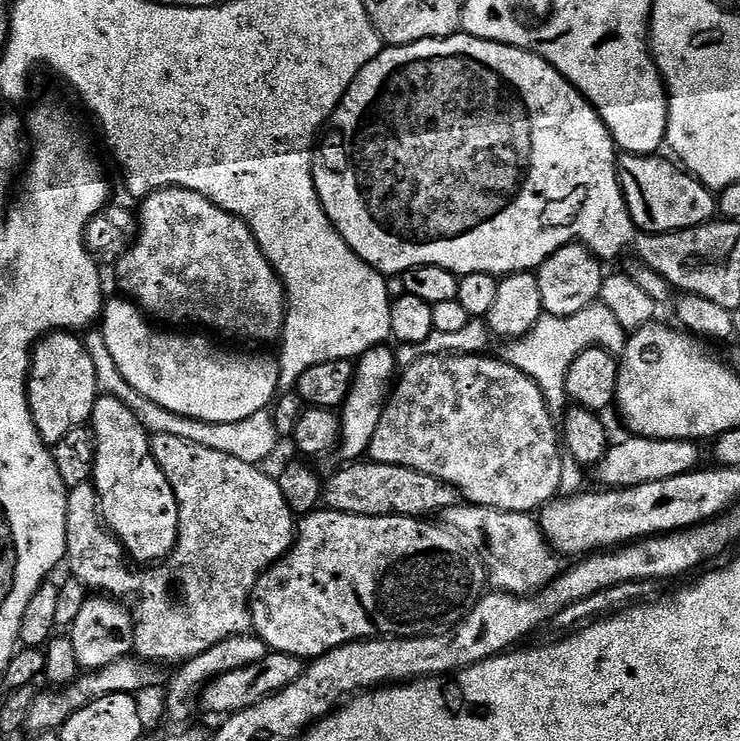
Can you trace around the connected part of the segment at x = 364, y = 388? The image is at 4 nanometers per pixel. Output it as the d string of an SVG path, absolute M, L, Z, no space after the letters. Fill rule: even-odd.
M388 346L371 348L355 361L355 366L356 377L342 406L342 443L338 448L339 454L344 455L348 462L359 461L367 453L398 376L396 353Z

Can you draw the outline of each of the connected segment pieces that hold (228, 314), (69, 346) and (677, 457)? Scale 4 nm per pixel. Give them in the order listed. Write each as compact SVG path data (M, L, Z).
M163 188L157 192L152 192L139 205L138 231L127 252L120 257L116 268L116 280L120 283L120 288L125 297L131 300L145 316L164 326L180 326L176 324L201 324L204 328L213 328L216 332L225 332L228 336L233 336L236 340L257 340L264 344L267 340L281 339L284 330L284 314L286 311L286 297L284 295L284 284L280 281L280 275L272 269L272 263L262 254L258 242L254 238L252 231L244 225L244 221L238 216L231 216L226 210L214 206L202 194L191 192L185 188Z
M68 330L43 337L32 349L30 357L27 403L32 422L45 444L55 446L64 437L73 435L79 424L87 425L92 419L97 399L94 362L90 362L83 339Z
M635 434L627 437L621 444L613 443L608 452L602 458L602 462L595 465L594 472L601 480L603 487L608 490L617 488L633 488L634 486L646 486L650 482L666 482L666 478L678 478L678 474L697 471L701 467L701 445L694 440L651 440L645 436Z

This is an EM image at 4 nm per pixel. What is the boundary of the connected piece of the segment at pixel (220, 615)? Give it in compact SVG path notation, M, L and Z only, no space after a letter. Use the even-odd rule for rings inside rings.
M174 434L152 436L150 445L152 456L176 495L179 534L168 559L155 568L140 571L140 601L134 607L132 646L141 661L175 665L210 650L210 646L218 646L226 638L249 631L254 586L263 572L292 549L298 524L290 506L286 506L286 498L282 498L279 479L271 480L264 472L255 476L253 465L242 462L242 458L230 458L230 454L198 446L198 442L186 442L186 438L174 438Z

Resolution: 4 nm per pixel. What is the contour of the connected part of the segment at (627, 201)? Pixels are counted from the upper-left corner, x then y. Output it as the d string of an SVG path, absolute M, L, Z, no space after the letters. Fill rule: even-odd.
M624 154L617 159L616 173L620 183L620 195L623 207L632 215L634 223L640 227L644 234L671 234L673 232L685 232L687 228L698 228L701 224L707 224L717 215L718 200L715 195L700 183L691 172L685 170L679 163L671 159L663 160L663 155L633 156Z

